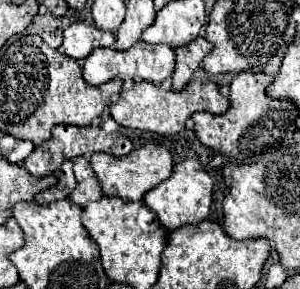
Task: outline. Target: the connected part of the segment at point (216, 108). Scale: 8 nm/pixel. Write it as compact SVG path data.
M208 79L192 81L180 93L164 91L160 85L154 85L154 83L134 83L128 91L122 91L110 103L110 117L120 127L152 131L158 135L174 135L174 133L184 129L184 123L192 113L206 111L212 115L222 115L228 107L230 107L230 101L226 97L222 97L218 85L208 81Z

